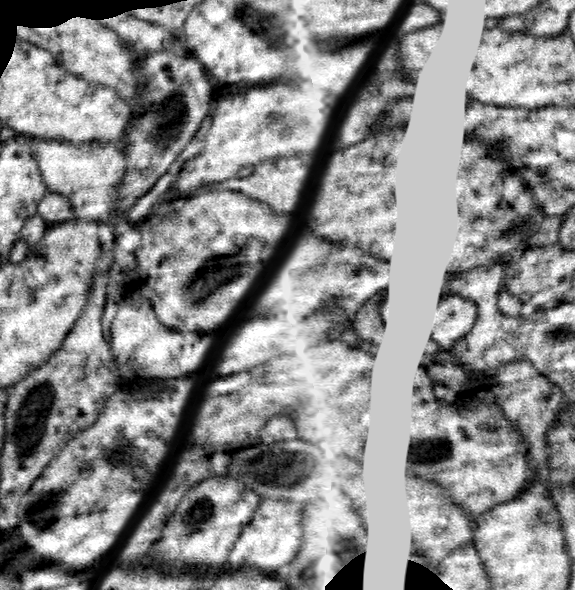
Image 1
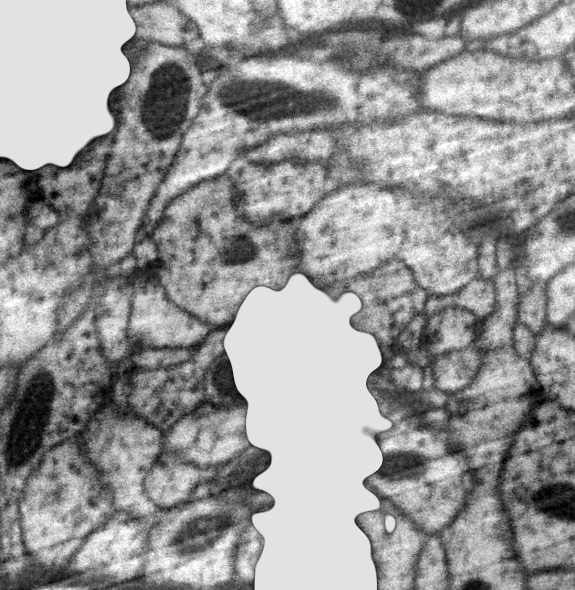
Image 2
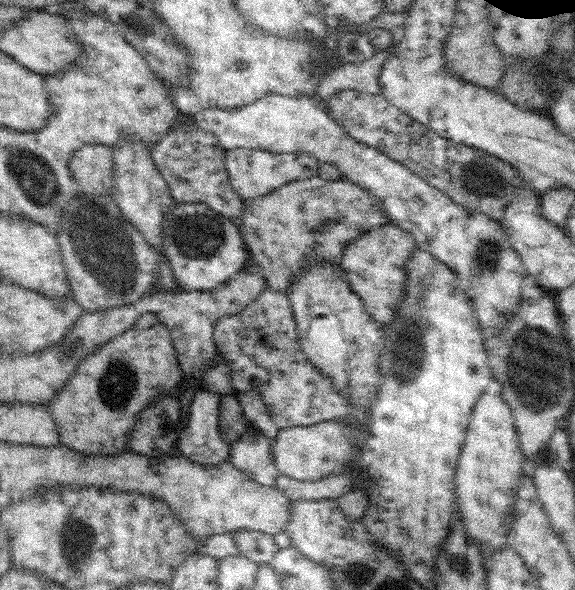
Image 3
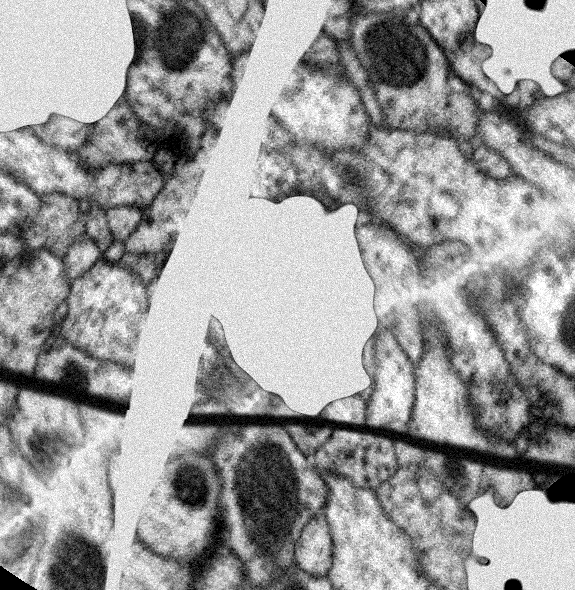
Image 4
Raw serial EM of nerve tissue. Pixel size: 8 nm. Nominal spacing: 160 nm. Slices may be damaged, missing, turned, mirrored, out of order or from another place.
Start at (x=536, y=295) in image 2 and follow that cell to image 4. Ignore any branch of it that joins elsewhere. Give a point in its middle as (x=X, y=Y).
(x=59, y=220)

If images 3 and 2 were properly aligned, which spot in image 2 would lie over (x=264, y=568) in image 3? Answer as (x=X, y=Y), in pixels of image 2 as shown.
(x=561, y=316)

